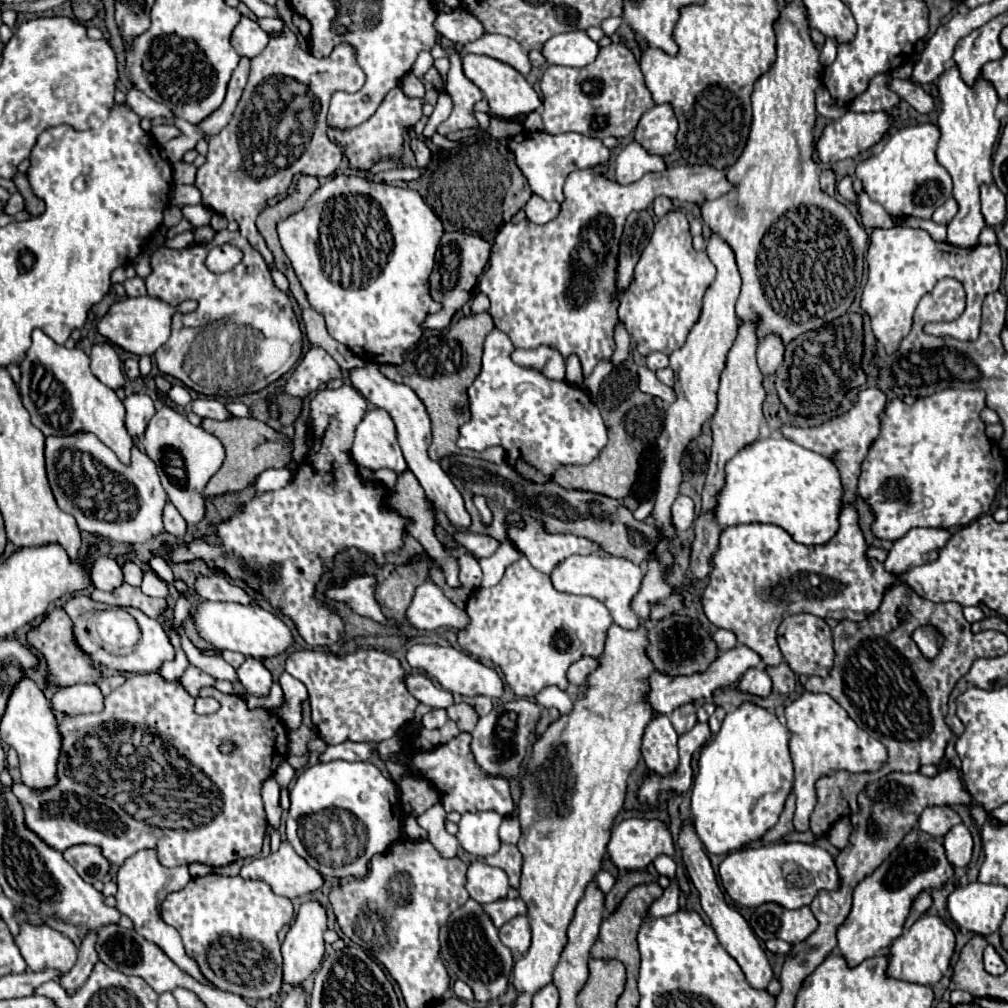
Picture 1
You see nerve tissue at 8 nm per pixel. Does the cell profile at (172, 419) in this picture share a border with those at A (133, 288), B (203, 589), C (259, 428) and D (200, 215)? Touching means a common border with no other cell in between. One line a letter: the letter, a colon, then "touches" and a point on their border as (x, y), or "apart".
A: apart
B: apart
C: touches (222, 461)
D: apart

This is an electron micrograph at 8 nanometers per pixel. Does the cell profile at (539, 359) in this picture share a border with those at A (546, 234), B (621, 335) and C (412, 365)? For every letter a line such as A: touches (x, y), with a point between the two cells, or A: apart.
A: touches (544, 344)
B: apart
C: apart

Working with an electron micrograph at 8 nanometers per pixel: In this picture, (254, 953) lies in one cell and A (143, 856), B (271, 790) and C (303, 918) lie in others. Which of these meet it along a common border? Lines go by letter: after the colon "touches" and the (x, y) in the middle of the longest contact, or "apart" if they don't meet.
A: touches (180, 935)
B: apart
C: touches (282, 960)

